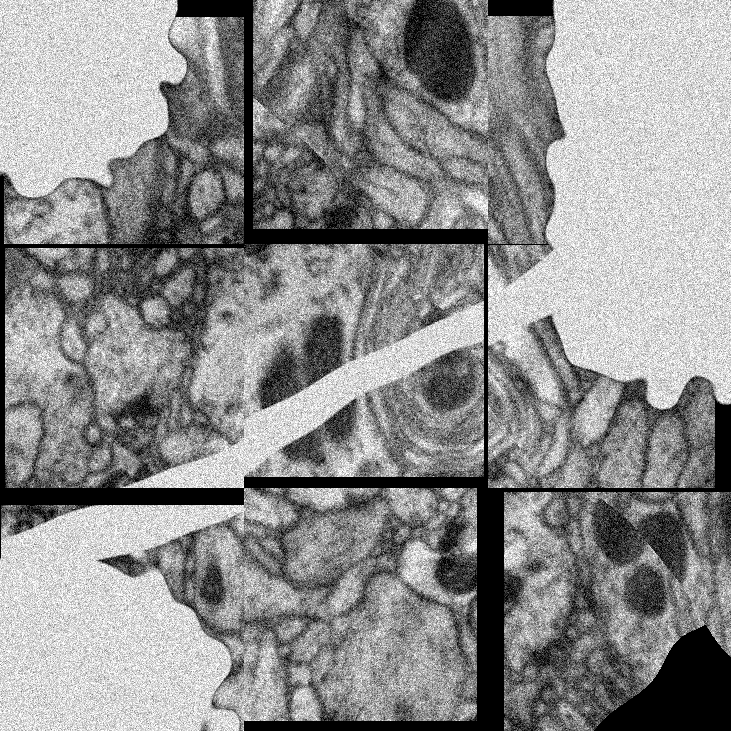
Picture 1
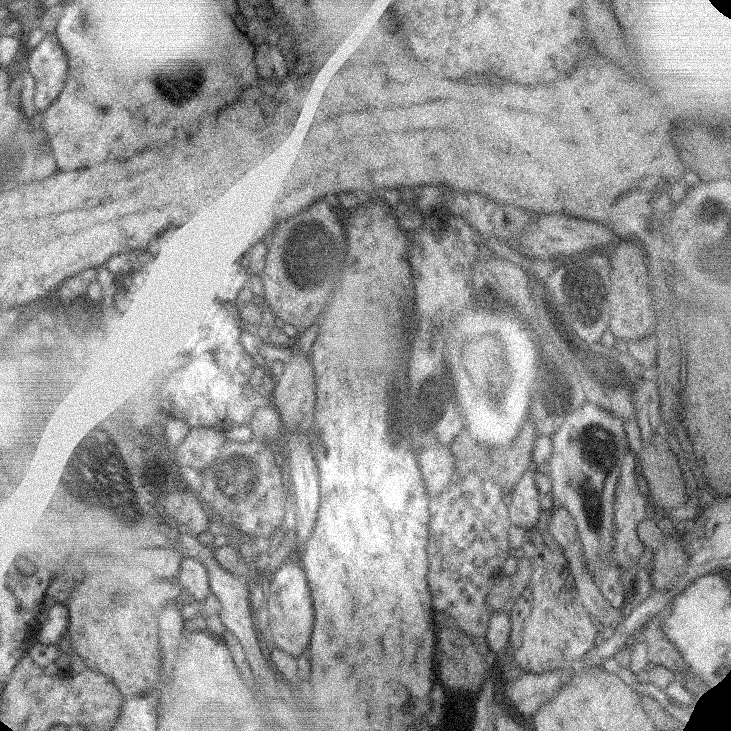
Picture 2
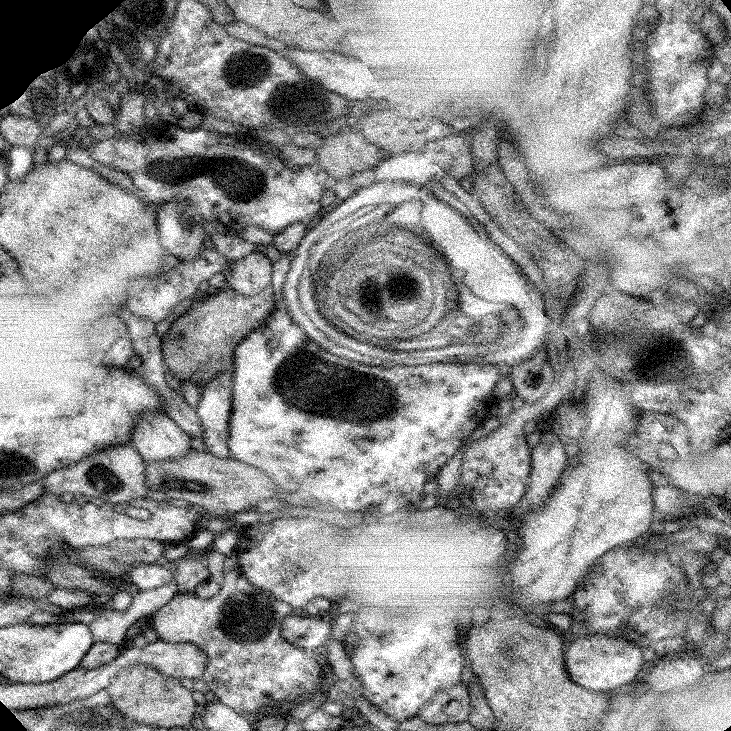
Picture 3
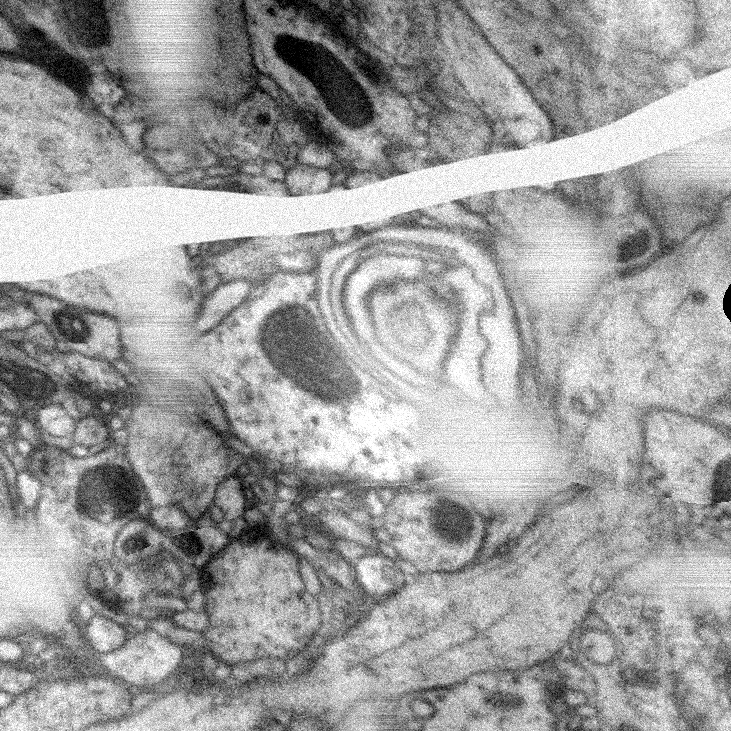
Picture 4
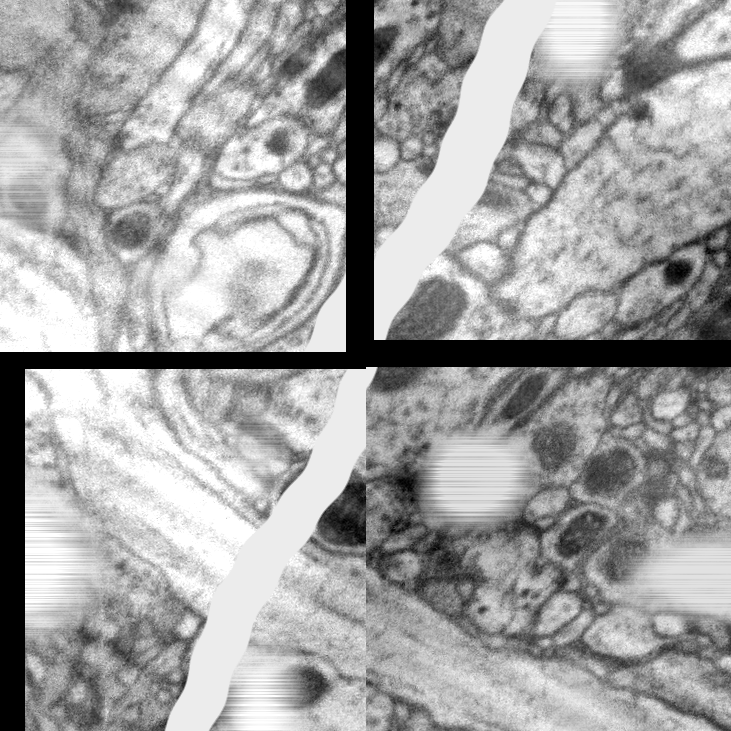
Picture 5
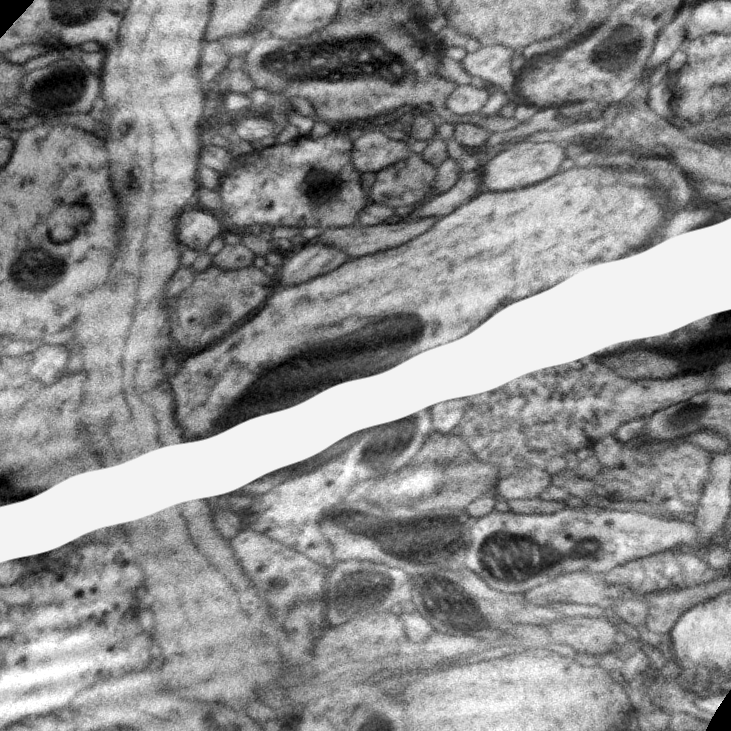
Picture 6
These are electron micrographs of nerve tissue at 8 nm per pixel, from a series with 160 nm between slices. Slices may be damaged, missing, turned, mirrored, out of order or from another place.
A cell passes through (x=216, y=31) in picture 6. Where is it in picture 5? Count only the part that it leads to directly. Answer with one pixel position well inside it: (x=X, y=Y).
(x=688, y=682)

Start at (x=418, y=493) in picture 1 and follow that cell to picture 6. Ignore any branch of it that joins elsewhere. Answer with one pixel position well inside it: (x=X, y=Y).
(x=526, y=482)

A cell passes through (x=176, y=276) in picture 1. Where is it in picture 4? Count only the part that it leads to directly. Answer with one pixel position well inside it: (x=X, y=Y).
(x=341, y=526)

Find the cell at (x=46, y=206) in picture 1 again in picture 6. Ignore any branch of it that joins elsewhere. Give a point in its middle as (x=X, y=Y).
(x=303, y=183)

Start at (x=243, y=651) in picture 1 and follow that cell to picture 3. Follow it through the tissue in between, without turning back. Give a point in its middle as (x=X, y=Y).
(x=115, y=475)

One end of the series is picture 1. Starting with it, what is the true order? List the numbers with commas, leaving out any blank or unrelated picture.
1, 3, 4, 5, 2, 6

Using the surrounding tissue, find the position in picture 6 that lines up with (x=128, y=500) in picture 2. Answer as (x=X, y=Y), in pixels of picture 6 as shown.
(x=391, y=72)

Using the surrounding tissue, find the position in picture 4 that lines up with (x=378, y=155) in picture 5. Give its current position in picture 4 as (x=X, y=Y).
(x=312, y=176)

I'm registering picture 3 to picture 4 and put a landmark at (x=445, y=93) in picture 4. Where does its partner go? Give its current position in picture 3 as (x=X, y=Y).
(x=303, y=109)

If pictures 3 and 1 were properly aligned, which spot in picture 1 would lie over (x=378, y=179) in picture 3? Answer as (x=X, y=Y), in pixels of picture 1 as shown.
(x=570, y=454)

